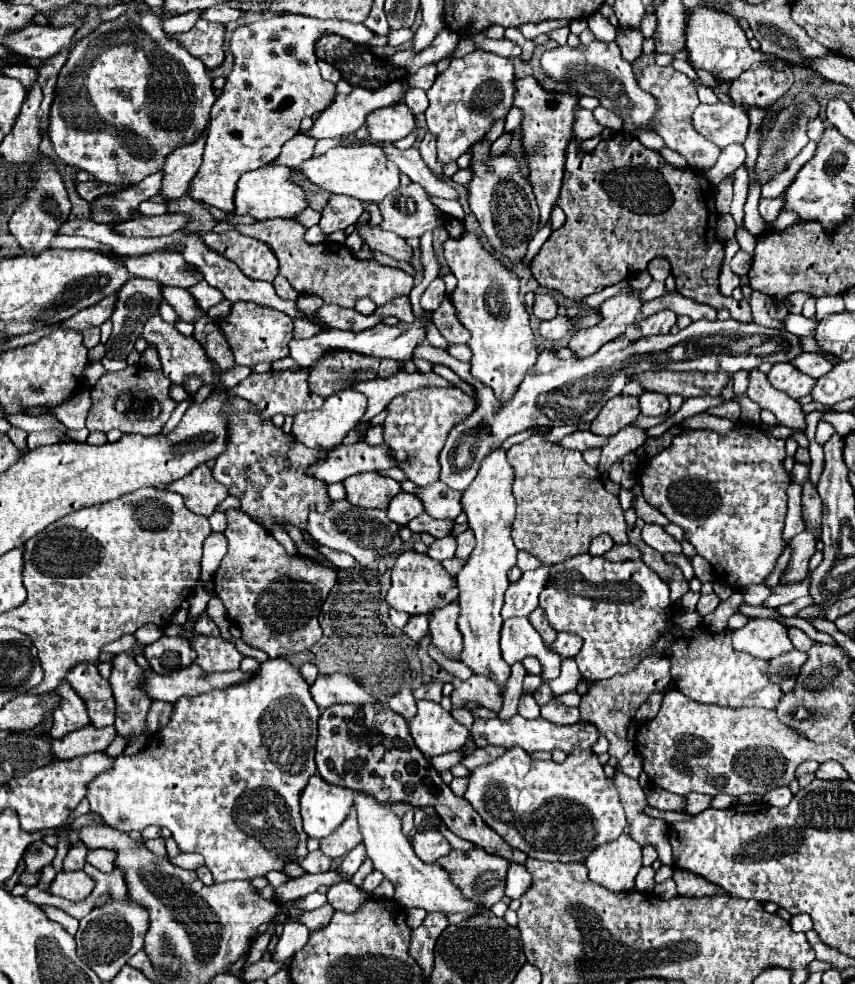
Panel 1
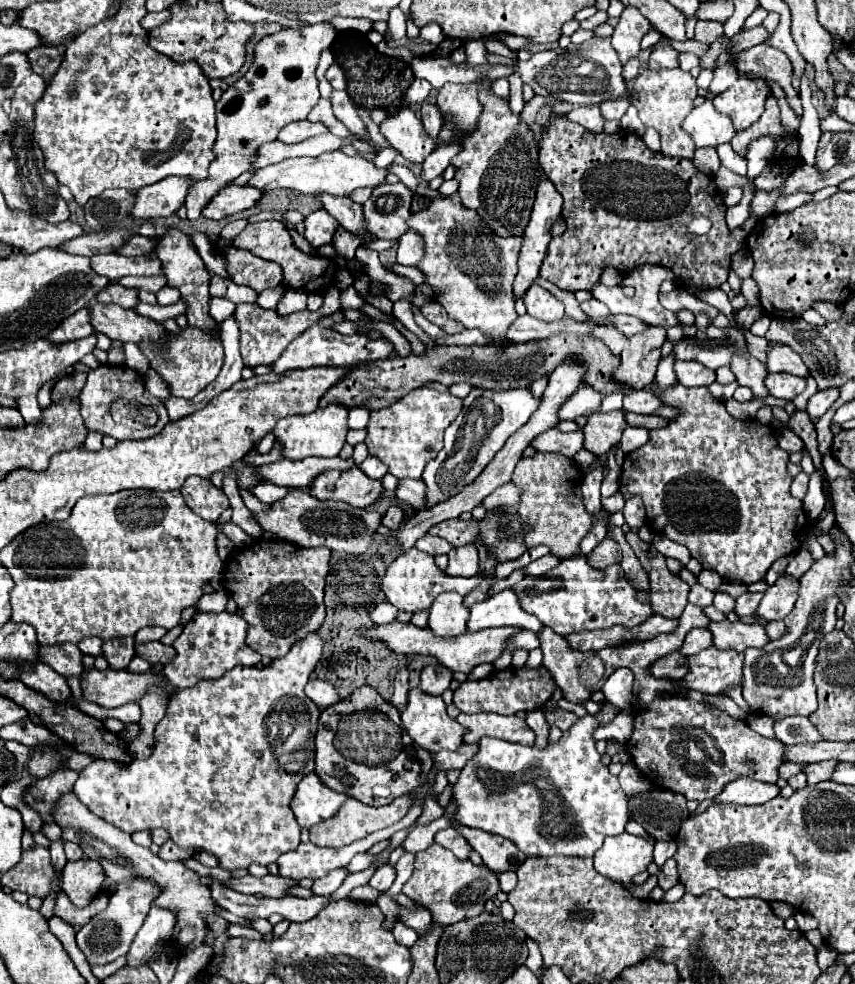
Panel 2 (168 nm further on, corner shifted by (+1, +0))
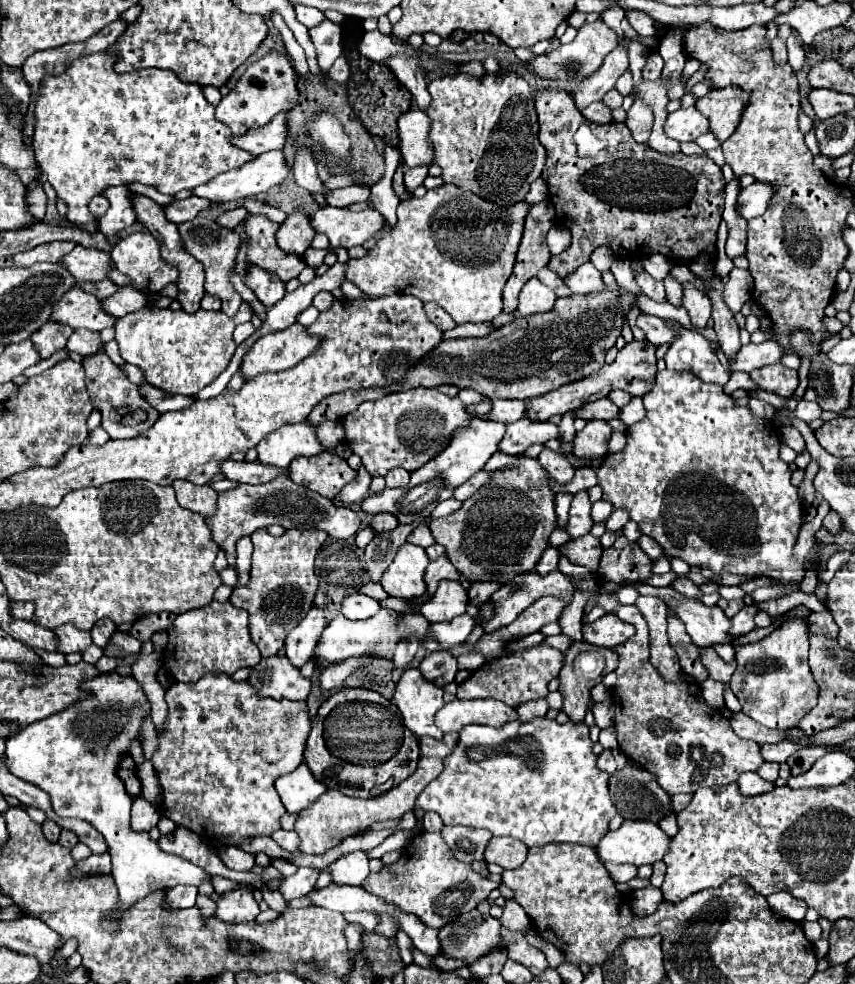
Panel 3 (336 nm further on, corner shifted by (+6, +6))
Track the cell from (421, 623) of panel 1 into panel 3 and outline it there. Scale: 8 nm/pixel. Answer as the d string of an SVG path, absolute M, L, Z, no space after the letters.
M369 581L367 584L363 585L361 589L359 589L359 592L376 599L377 601L384 600L389 597L381 584L373 581Z

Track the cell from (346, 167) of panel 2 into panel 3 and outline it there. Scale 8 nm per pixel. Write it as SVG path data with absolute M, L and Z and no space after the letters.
M269 151L269 153L263 153L259 155L255 161L249 161L249 165L243 165L241 169L233 169L229 173L221 173L217 175L213 181L197 187L193 191L193 195L199 195L199 197L205 197L213 203L225 203L225 201L233 201L233 199L245 199L245 197L253 197L257 193L265 193L269 191L271 187L283 183L287 177L293 175L293 167L287 163L285 159L285 153L283 151Z

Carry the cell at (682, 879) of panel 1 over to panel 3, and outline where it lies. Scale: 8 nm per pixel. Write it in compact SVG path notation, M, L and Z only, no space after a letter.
M649 885L645 889L637 889L633 891L631 903L633 903L633 913L641 913L641 915L649 915L657 909L657 905L663 901L661 889Z

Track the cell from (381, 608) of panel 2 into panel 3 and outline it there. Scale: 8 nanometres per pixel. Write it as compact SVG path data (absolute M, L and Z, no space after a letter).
M351 593L345 601L343 601L343 615L351 617L351 619L369 619L373 617L377 611L381 609L379 601L363 595L363 593Z

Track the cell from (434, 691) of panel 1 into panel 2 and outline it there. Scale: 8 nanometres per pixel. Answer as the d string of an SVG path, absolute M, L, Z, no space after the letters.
M428 665L422 669L420 687L430 695L442 695L452 681L452 671L442 665Z

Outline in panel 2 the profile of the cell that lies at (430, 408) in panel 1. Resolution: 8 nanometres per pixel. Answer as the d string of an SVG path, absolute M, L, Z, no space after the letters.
M420 387L410 391L410 395L398 399L398 403L372 411L366 425L368 435L364 443L368 447L368 453L388 465L388 473L392 473L394 477L420 479L426 463L432 461L442 449L446 427L458 417L460 411L462 399L430 387Z

